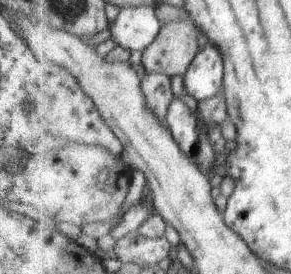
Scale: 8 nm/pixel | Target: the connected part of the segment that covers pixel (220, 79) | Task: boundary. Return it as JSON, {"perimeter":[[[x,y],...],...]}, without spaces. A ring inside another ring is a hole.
{"perimeter":[[[209,42],[193,60],[192,68],[185,73],[183,85],[197,103],[217,96],[224,88],[224,55],[217,45]]]}

